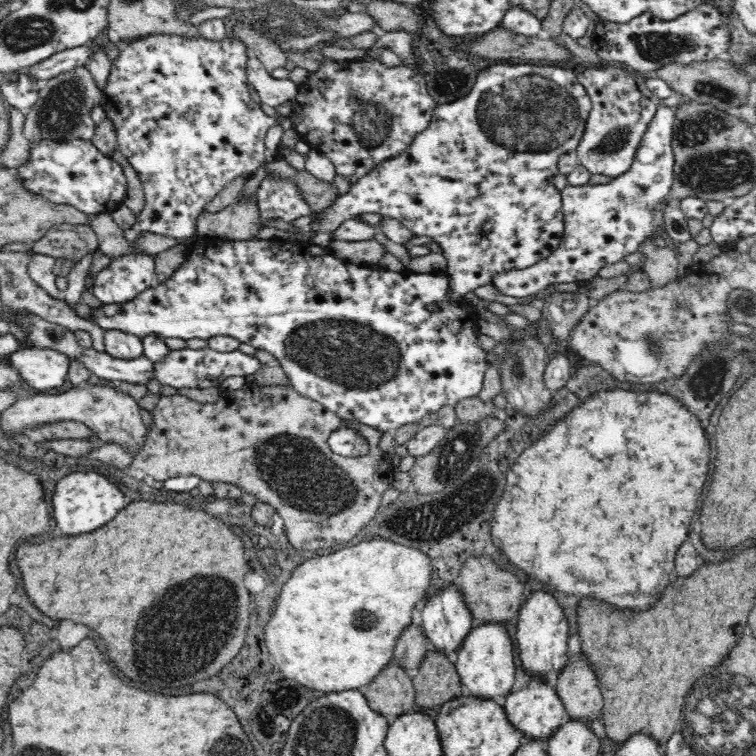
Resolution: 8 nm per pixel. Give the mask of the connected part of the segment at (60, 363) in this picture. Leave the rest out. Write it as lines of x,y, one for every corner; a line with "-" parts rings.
23,346
5,358
4,363
18,371
31,392
51,393
64,384
71,360
52,348

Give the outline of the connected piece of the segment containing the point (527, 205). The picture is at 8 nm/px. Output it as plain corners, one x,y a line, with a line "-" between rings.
513,62
505,64
496,64
489,66
486,70
478,72
475,84
471,91
460,98
460,100
450,101
437,105
434,110
434,116
428,126
428,129
414,136
406,152
400,156
394,156
390,160
384,160
374,166
366,176
350,184
350,190
346,194
339,196
327,209
317,211
313,223
308,230
313,234
310,240
310,249
319,250
330,244
332,238
330,234
334,232
344,220
356,215
364,215
365,212
376,212
383,216
389,216
399,220
406,228
410,229
417,236
430,236
434,242
440,246
441,253
446,257
447,268
445,271
448,281
450,281
450,301
463,300
464,295
479,286
490,285
494,275
499,272
512,271
514,269
528,268
534,263
540,262
550,253
558,248
563,235
566,233
564,226
564,215
561,205
561,191
556,189
552,178
558,172
558,159
562,154
575,151
587,124
588,115
592,108
590,95
586,92
582,83
578,80
577,74
570,69
564,69
562,66
537,66
530,62

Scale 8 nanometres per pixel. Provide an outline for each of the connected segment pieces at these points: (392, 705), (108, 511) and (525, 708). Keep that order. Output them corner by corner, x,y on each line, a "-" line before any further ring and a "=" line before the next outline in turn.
391,662
362,691
370,708
390,720
417,710
411,679
411,673
=
94,471
73,472
59,479
52,498
52,512
63,536
78,536
108,524
124,506
124,493
104,475
=
527,671
526,676
530,676
529,684
518,691
510,690
510,694
505,696
503,708
508,720
523,734
525,740
547,740
562,724
566,724
569,716
558,693
548,685
547,680
531,676

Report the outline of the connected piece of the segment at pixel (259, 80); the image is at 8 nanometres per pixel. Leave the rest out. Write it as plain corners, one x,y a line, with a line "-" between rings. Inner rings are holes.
252,52
248,54
246,76
249,84
254,86
261,102
271,107
280,106
288,100
293,101
299,91
299,85
293,81
285,82
272,77

